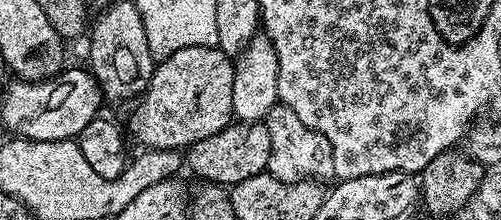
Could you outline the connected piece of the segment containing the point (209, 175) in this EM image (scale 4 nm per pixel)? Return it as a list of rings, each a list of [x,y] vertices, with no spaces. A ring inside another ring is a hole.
[[[232,122],[224,130],[196,142],[185,149],[184,164],[203,181],[223,186],[233,186],[244,182],[244,178],[252,178],[256,174],[267,171],[270,167],[270,151],[272,138],[268,138],[265,123],[248,124]]]

